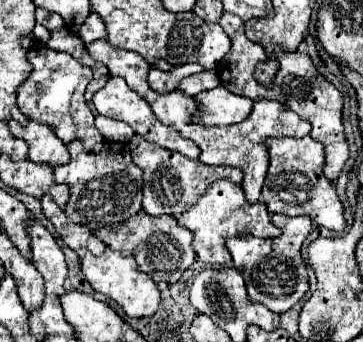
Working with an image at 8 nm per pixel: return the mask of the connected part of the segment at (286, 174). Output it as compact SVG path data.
M310 136L304 138L266 138L270 152L270 168L262 188L260 200L272 214L286 216L310 216L316 226L324 226L334 232L342 232L346 226L344 206L328 178L324 178L324 148Z

